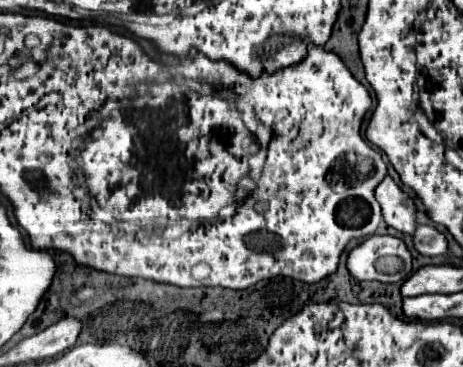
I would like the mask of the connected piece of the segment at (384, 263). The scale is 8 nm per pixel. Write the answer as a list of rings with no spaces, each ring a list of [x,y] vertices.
[[[374,234],[350,250],[346,268],[356,280],[402,282],[412,272],[412,256],[400,238]]]

